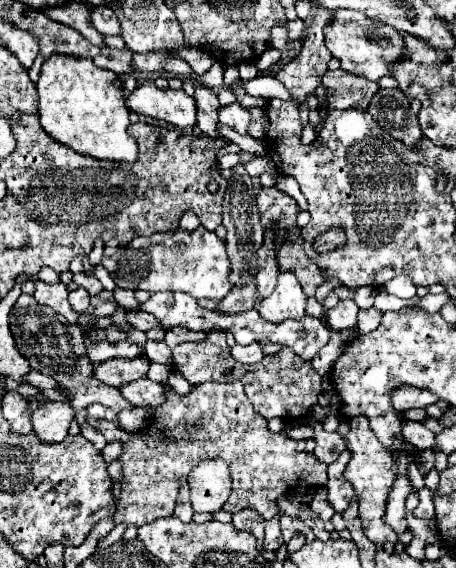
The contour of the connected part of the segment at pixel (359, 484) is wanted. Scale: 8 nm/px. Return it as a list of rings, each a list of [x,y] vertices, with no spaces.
[[[356,416],[350,420],[350,432],[346,436],[346,448],[352,452],[352,458],[348,462],[348,468],[344,470],[344,478],[354,486],[354,494],[358,496],[358,512],[360,520],[364,526],[364,534],[374,542],[374,544],[384,544],[384,542],[398,542],[398,534],[384,522],[386,514],[386,498],[388,492],[394,486],[396,480],[396,462],[390,456],[390,452],[382,446],[382,442],[376,438],[372,432],[368,418]]]

